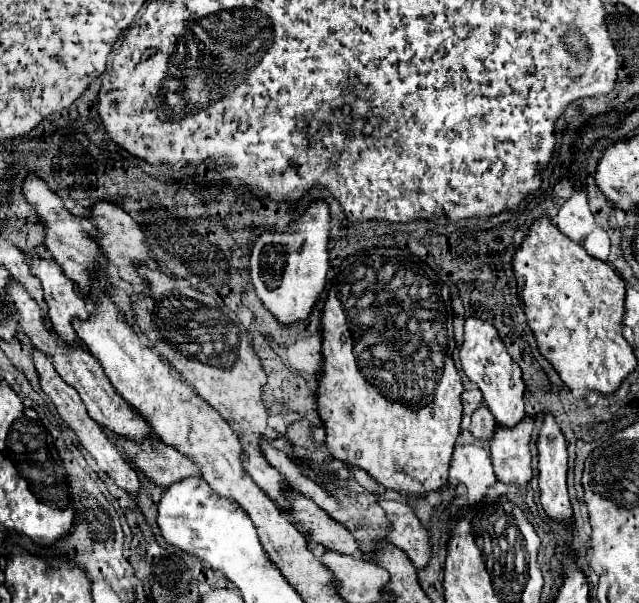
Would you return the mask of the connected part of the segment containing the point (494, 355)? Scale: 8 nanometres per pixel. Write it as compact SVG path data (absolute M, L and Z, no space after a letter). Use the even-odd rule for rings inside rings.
M468 317L464 323L464 343L460 349L460 363L470 381L474 381L486 401L486 407L492 411L500 425L516 425L524 415L524 391L526 385L522 381L522 371L516 361L508 355L498 331L478 317Z

